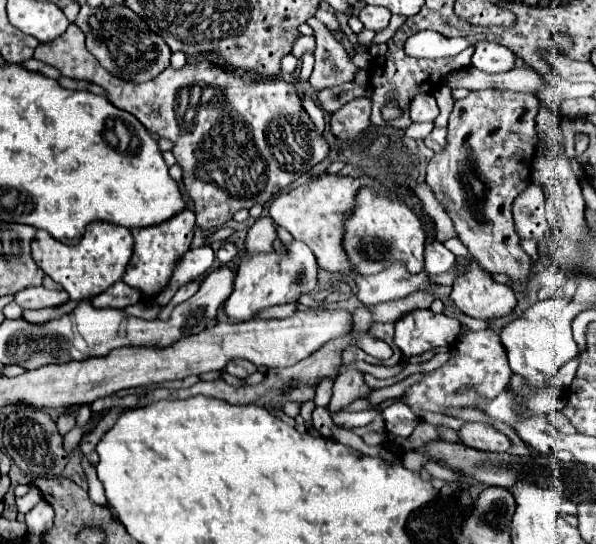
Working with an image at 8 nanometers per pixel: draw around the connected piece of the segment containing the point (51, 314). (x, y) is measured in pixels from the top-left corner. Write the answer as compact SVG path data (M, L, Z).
M67 300L65 304L61 306L55 306L55 308L41 308L41 310L25 310L23 312L23 320L31 322L31 324L43 324L43 322L51 322L63 314L69 314L73 312L73 308L77 306L79 302L73 302L73 300Z

